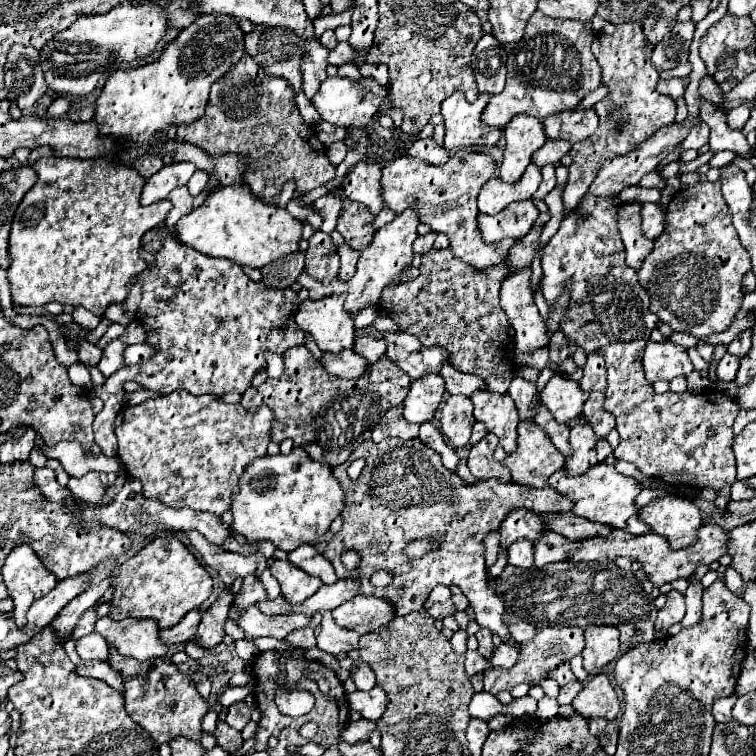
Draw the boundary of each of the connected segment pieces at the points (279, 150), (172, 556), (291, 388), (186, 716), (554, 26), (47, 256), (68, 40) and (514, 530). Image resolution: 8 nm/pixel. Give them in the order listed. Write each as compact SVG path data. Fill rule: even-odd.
M244 55L238 65L234 65L228 73L224 73L222 79L212 85L206 113L190 125L180 125L176 139L192 143L210 155L238 153L242 157L248 157L250 169L244 173L244 181L252 189L252 193L256 193L256 197L266 203L272 203L274 197L280 195L282 183L288 179L296 181L296 191L300 193L308 193L318 185L334 179L334 167L326 157L326 147L314 137L314 131L304 123L302 115L298 113L288 83L280 77L266 77L250 55Z
M174 535L156 537L134 557L112 569L112 587L116 589L110 601L110 617L120 621L126 617L154 619L160 629L176 625L188 611L200 607L212 593L212 579L186 545Z
M296 345L284 353L284 375L268 379L260 387L248 387L242 405L248 411L266 405L272 409L272 441L292 439L306 449L314 461L332 467L344 463L350 453L370 439L370 431L380 423L390 407L402 405L410 389L410 377L386 355L368 365L368 373L358 379L340 379L328 375L304 345Z
M110 647L108 663L122 673L126 687L126 713L136 721L144 731L152 735L158 743L168 743L172 737L184 735L192 741L200 739L200 723L208 713L208 705L204 697L196 691L194 683L182 675L176 665L168 661L136 661L130 657L122 657L114 647Z
M540 11L528 19L524 37L514 45L506 57L508 79L502 93L492 95L482 121L504 129L514 115L534 115L544 119L552 113L574 109L584 95L600 85L600 67L590 51L592 33L580 21L544 17Z
M38 147L28 157L30 167L36 171L36 185L24 195L16 209L10 231L10 259L8 281L12 289L12 301L16 305L40 307L50 301L62 305L82 305L94 315L102 317L110 303L122 303L136 281L136 277L148 267L140 259L140 239L146 231L164 223L172 203L140 205L140 175L130 165L114 159L72 159L56 157L50 147Z
M122 1L112 11L102 15L80 15L68 29L60 31L50 39L44 49L40 49L40 59L44 61L44 79L46 85L56 93L68 93L68 95L88 95L96 89L98 81L108 77L114 69L120 67L120 63L130 63L138 57L146 57L154 51L154 45L162 39L166 33L166 13L150 3L132 3Z
M514 509L500 523L500 545L510 547L518 539L538 541L548 531L544 529L544 519L540 513L532 513L530 509Z

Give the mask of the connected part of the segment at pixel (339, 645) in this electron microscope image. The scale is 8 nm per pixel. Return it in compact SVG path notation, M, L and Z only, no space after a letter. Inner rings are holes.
M332 613L322 615L320 633L318 633L318 649L332 653L332 655L338 655L342 651L348 653L358 647L358 639L360 639L360 635L356 631L336 625Z

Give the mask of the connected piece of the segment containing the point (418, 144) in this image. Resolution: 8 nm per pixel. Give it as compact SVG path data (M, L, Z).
M418 139L414 141L414 145L408 149L410 157L416 157L420 161L426 161L426 163L432 163L432 165L444 165L448 161L448 151L440 145L434 143L434 139Z

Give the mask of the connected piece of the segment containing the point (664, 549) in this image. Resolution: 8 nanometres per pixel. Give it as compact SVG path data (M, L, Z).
M704 523L700 527L698 541L694 545L690 545L688 549L680 549L680 551L668 549L668 541L664 541L664 537L658 537L656 533L632 535L628 531L614 529L608 539L598 537L598 539L580 541L580 549L572 555L570 561L602 561L602 563L608 563L614 557L628 557L632 561L636 559L636 561L640 561L640 565L646 571L646 575L650 577L650 581L660 587L668 581L678 579L678 577L690 577L700 565L710 565L710 563L718 561L728 551L728 541L730 541L728 531L724 531L716 523Z

